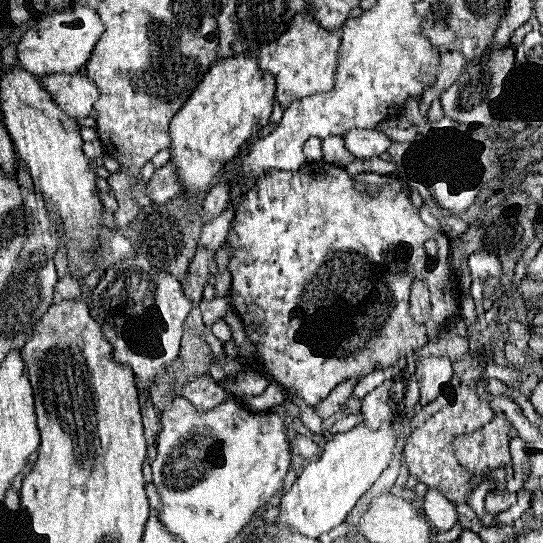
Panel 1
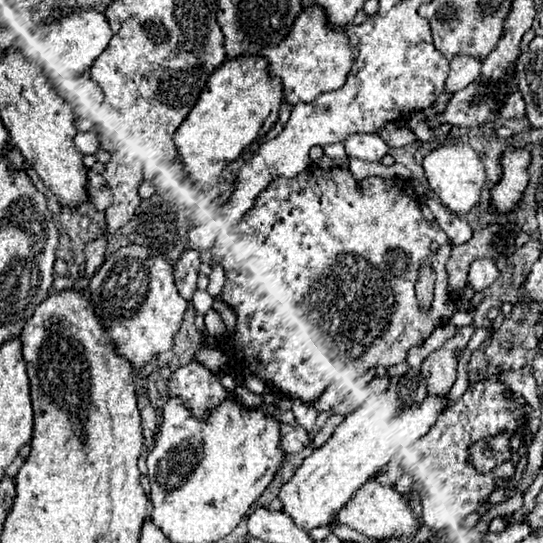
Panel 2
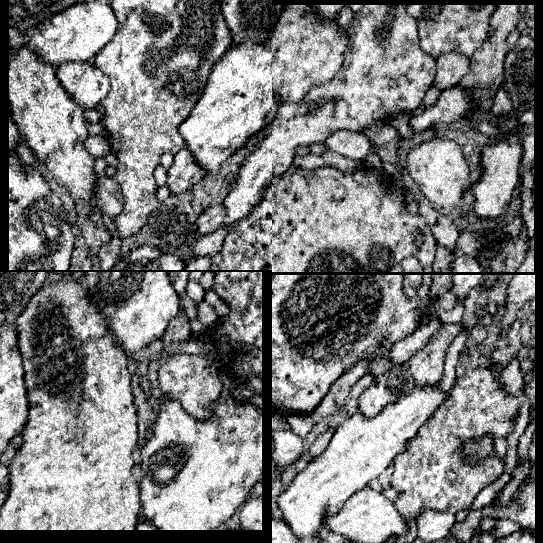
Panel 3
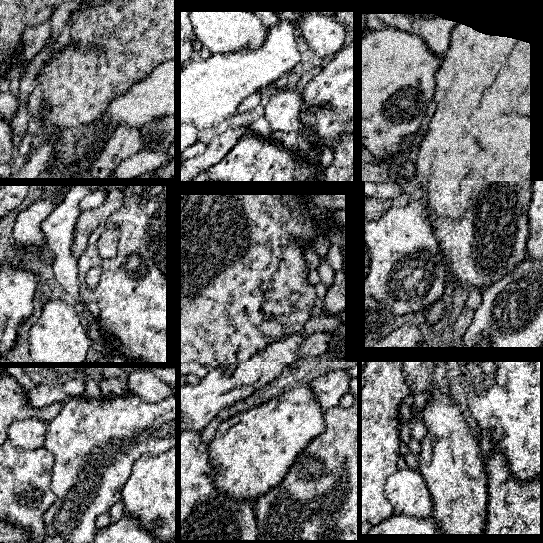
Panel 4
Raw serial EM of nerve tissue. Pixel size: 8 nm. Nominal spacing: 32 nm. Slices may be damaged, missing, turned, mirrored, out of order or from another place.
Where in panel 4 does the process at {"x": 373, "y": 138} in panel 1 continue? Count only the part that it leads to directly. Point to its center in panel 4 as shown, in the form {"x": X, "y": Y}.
{"x": 145, "y": 383}

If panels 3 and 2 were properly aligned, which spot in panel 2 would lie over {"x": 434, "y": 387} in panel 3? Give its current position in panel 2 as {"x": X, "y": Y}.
{"x": 448, "y": 390}

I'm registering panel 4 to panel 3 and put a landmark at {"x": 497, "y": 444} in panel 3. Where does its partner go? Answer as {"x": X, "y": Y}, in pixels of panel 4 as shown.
{"x": 77, "y": 45}

